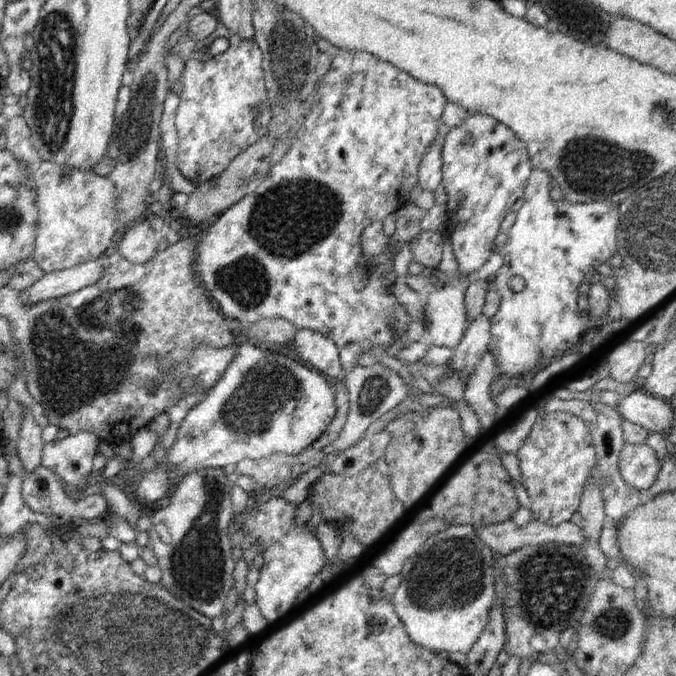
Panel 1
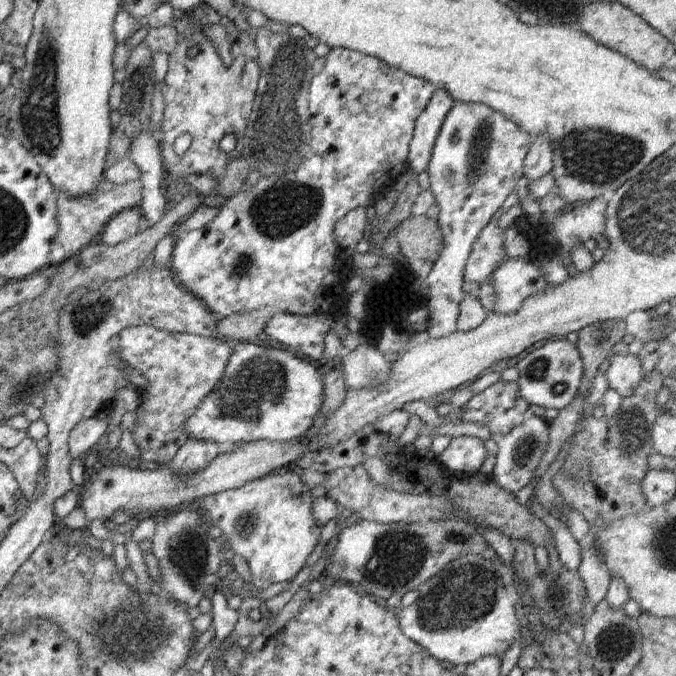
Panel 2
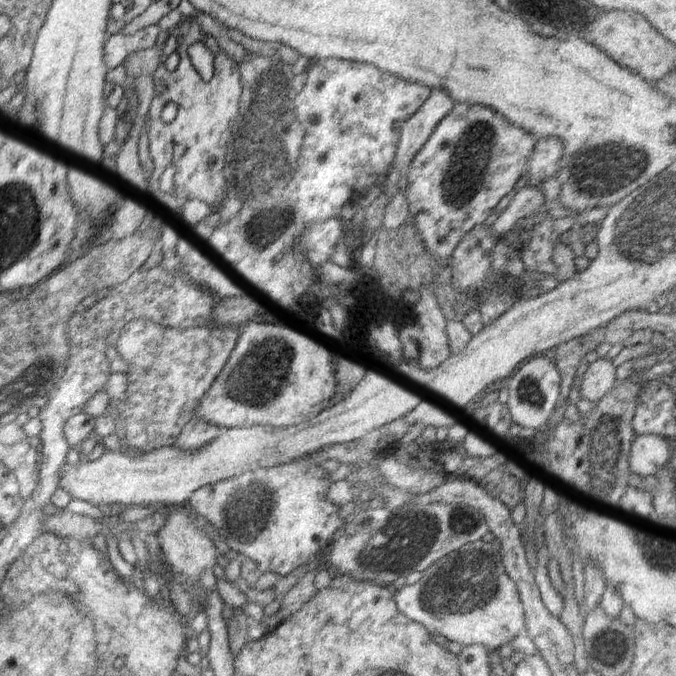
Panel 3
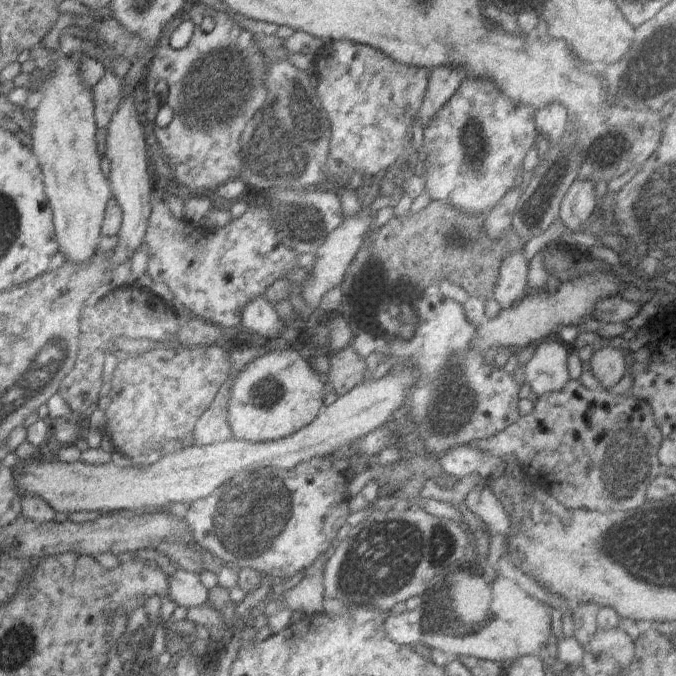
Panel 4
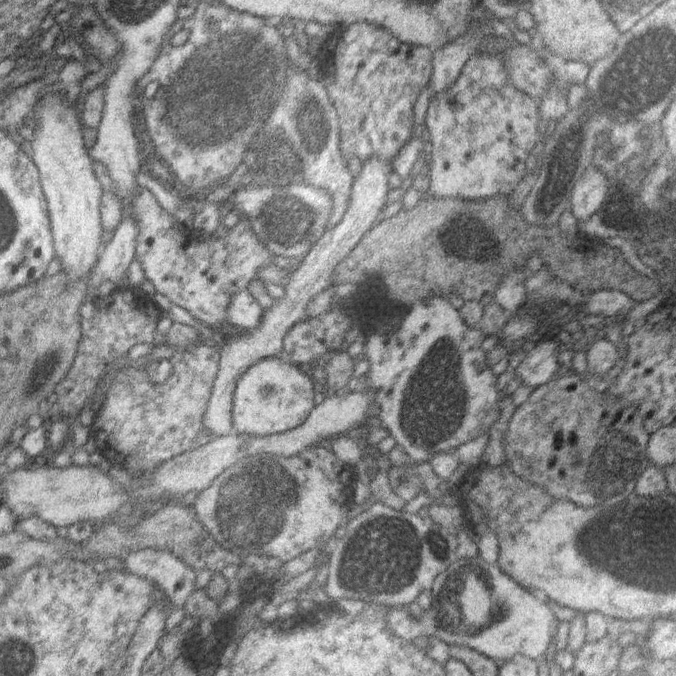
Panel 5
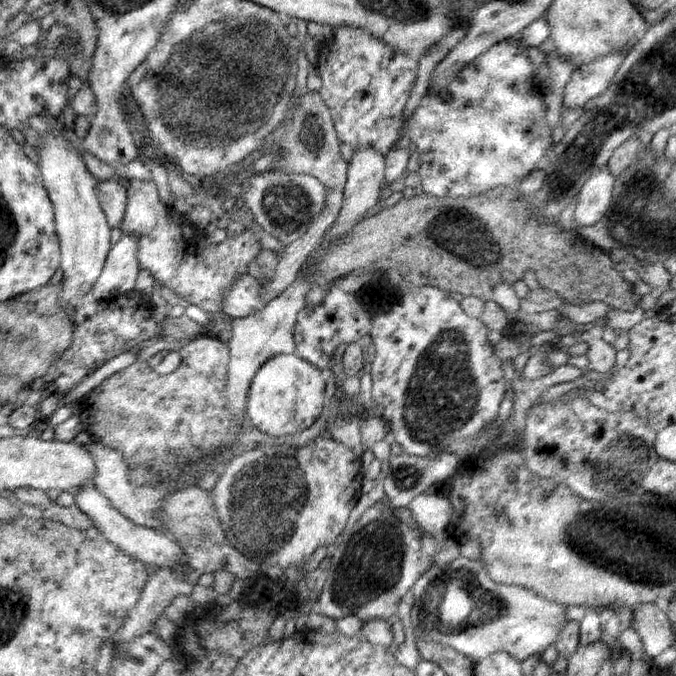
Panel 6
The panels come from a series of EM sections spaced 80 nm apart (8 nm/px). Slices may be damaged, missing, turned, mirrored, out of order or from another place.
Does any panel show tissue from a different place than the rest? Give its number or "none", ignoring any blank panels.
none

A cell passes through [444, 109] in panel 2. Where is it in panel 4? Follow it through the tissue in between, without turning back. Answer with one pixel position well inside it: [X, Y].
[443, 82]

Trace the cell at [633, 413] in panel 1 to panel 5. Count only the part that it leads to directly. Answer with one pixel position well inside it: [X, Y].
[666, 446]

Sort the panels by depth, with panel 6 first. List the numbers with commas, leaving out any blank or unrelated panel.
6, 5, 4, 3, 2, 1

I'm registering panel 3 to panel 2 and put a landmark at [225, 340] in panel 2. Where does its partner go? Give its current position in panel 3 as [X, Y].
[231, 321]

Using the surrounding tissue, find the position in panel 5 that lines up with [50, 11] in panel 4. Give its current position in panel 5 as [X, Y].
[39, 12]

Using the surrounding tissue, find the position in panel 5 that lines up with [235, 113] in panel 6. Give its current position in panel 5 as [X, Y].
[229, 121]

